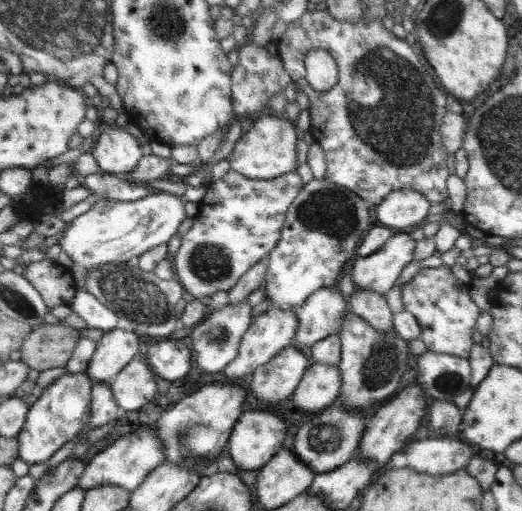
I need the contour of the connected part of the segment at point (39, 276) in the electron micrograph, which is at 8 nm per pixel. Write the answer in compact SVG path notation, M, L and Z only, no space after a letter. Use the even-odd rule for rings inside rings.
M41 260L26 264L22 275L36 288L36 291L40 292L44 303L49 309L60 304L69 306L78 289L76 283L74 283L71 266L53 260Z

